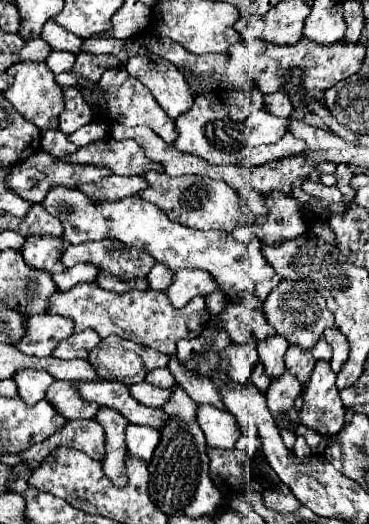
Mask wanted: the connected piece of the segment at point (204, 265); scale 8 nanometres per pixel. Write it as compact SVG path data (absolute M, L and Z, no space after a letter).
M54 185L46 199L40 203L50 215L60 219L64 227L64 239L70 243L86 243L86 241L98 241L98 239L116 239L122 241L128 247L138 247L142 251L152 253L152 257L170 269L204 269L208 271L218 285L222 285L224 293L230 299L240 297L244 291L254 291L256 295L264 301L266 293L278 285L280 277L274 273L274 269L266 263L262 251L260 251L260 241L248 243L250 247L250 259L252 271L250 271L250 259L248 259L248 249L244 243L236 241L230 233L226 231L198 231L190 229L184 225L178 225L166 217L156 205L142 201L138 195L126 197L122 201L90 201L88 195L84 195L78 189Z

